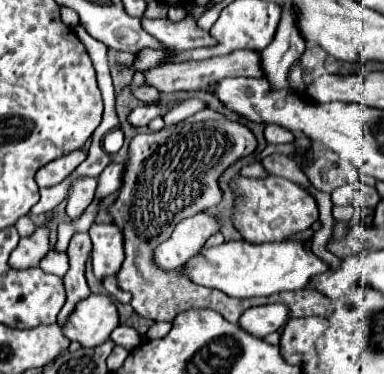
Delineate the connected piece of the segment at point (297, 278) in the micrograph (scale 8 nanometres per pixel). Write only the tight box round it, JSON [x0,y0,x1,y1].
[185,239,329,299]

